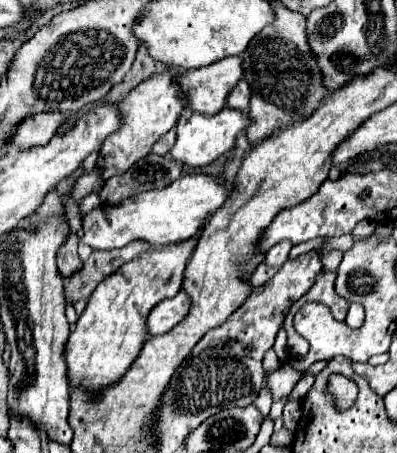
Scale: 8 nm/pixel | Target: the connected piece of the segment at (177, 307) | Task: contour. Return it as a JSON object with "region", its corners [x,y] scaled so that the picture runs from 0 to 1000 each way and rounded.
{"region":[[[461,640],[446,653],[401,667],[380,684],[380,698],[370,698],[370,737],[401,742],[426,733],[446,711],[456,711],[471,698],[476,675],[481,675],[481,662]]]}

